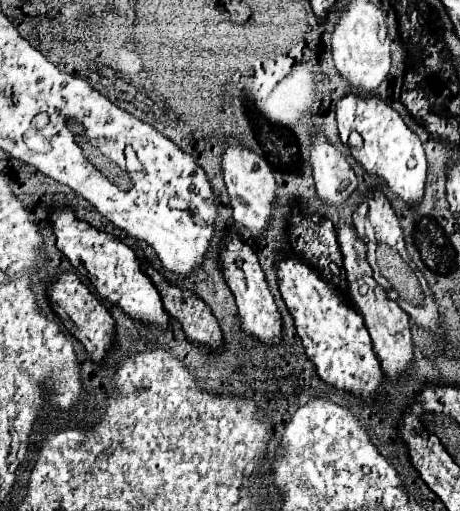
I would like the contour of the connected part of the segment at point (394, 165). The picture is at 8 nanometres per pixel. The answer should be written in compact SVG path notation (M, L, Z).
M345 94L337 102L337 122L341 142L349 144L351 130L359 132L363 138L363 146L359 150L351 148L351 154L363 164L365 170L377 174L387 182L387 186L407 204L417 204L423 198L425 180L427 180L427 160L417 134L413 134L403 118L381 98L377 96L359 96Z

